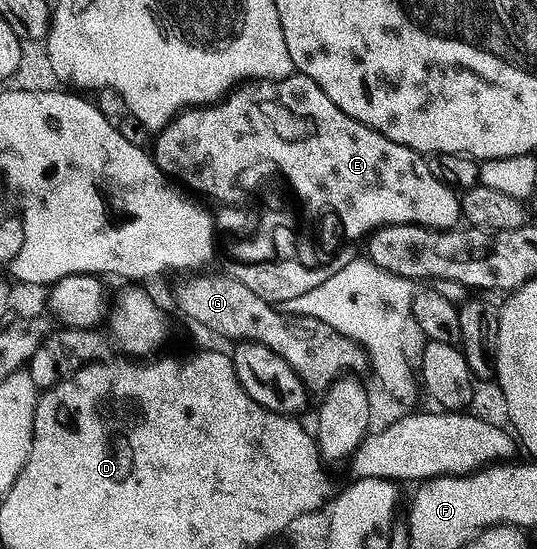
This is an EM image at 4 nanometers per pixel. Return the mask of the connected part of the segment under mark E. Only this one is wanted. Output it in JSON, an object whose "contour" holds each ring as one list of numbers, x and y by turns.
{"contour":[[292,75,286,77,284,81,244,83,234,91,228,93,222,101,217,101,213,105,183,110,179,116,173,118,154,138,153,156,157,167,162,173,166,173,172,179,179,176,188,185,188,187,186,186,188,190,196,189,197,192,204,193,205,196,212,197,215,201,220,201,223,207,246,206,246,201,250,199,251,193,257,192,262,187,263,180,270,175,271,168,276,165,279,168,280,175,291,184,292,191,299,196,300,203,298,202,298,204,301,206,302,212,308,218,311,216,316,217,319,221,323,221,323,237,327,240,324,242,328,246,338,246,340,242,357,243,353,241,359,240,362,242,364,239,370,238,376,229,387,229,391,225,420,225,426,229,441,229,446,231,460,228,463,221,463,207,460,194,454,189,445,187,445,183,440,183,431,174,427,166,427,157,424,154,414,153,409,147,401,147,401,143,393,143,389,139,385,139,385,135,381,135,377,131,373,131,369,127,357,123,349,115,345,115,345,111,341,111,337,107,337,103,333,103,333,99,329,99,329,95,325,95,325,91,321,91,321,87,317,87,317,83,313,83,313,79,302,75]]}

